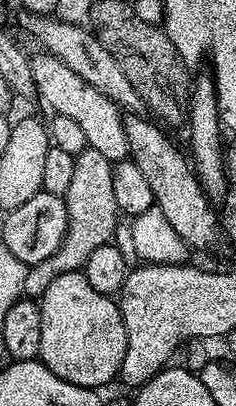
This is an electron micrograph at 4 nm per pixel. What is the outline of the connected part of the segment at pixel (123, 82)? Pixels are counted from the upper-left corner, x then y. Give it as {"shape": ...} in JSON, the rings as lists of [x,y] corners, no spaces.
{"shape":[[[45,19],[40,22],[40,29],[37,33],[46,52],[61,59],[66,66],[72,67],[77,75],[81,75],[90,86],[97,91],[101,91],[109,100],[114,102],[119,108],[136,116],[144,116],[147,113],[144,100],[141,99],[133,85],[129,83],[124,71],[117,66],[117,61],[113,55],[106,51],[101,42],[95,38],[94,34],[80,25],[73,25],[60,19]]]}

